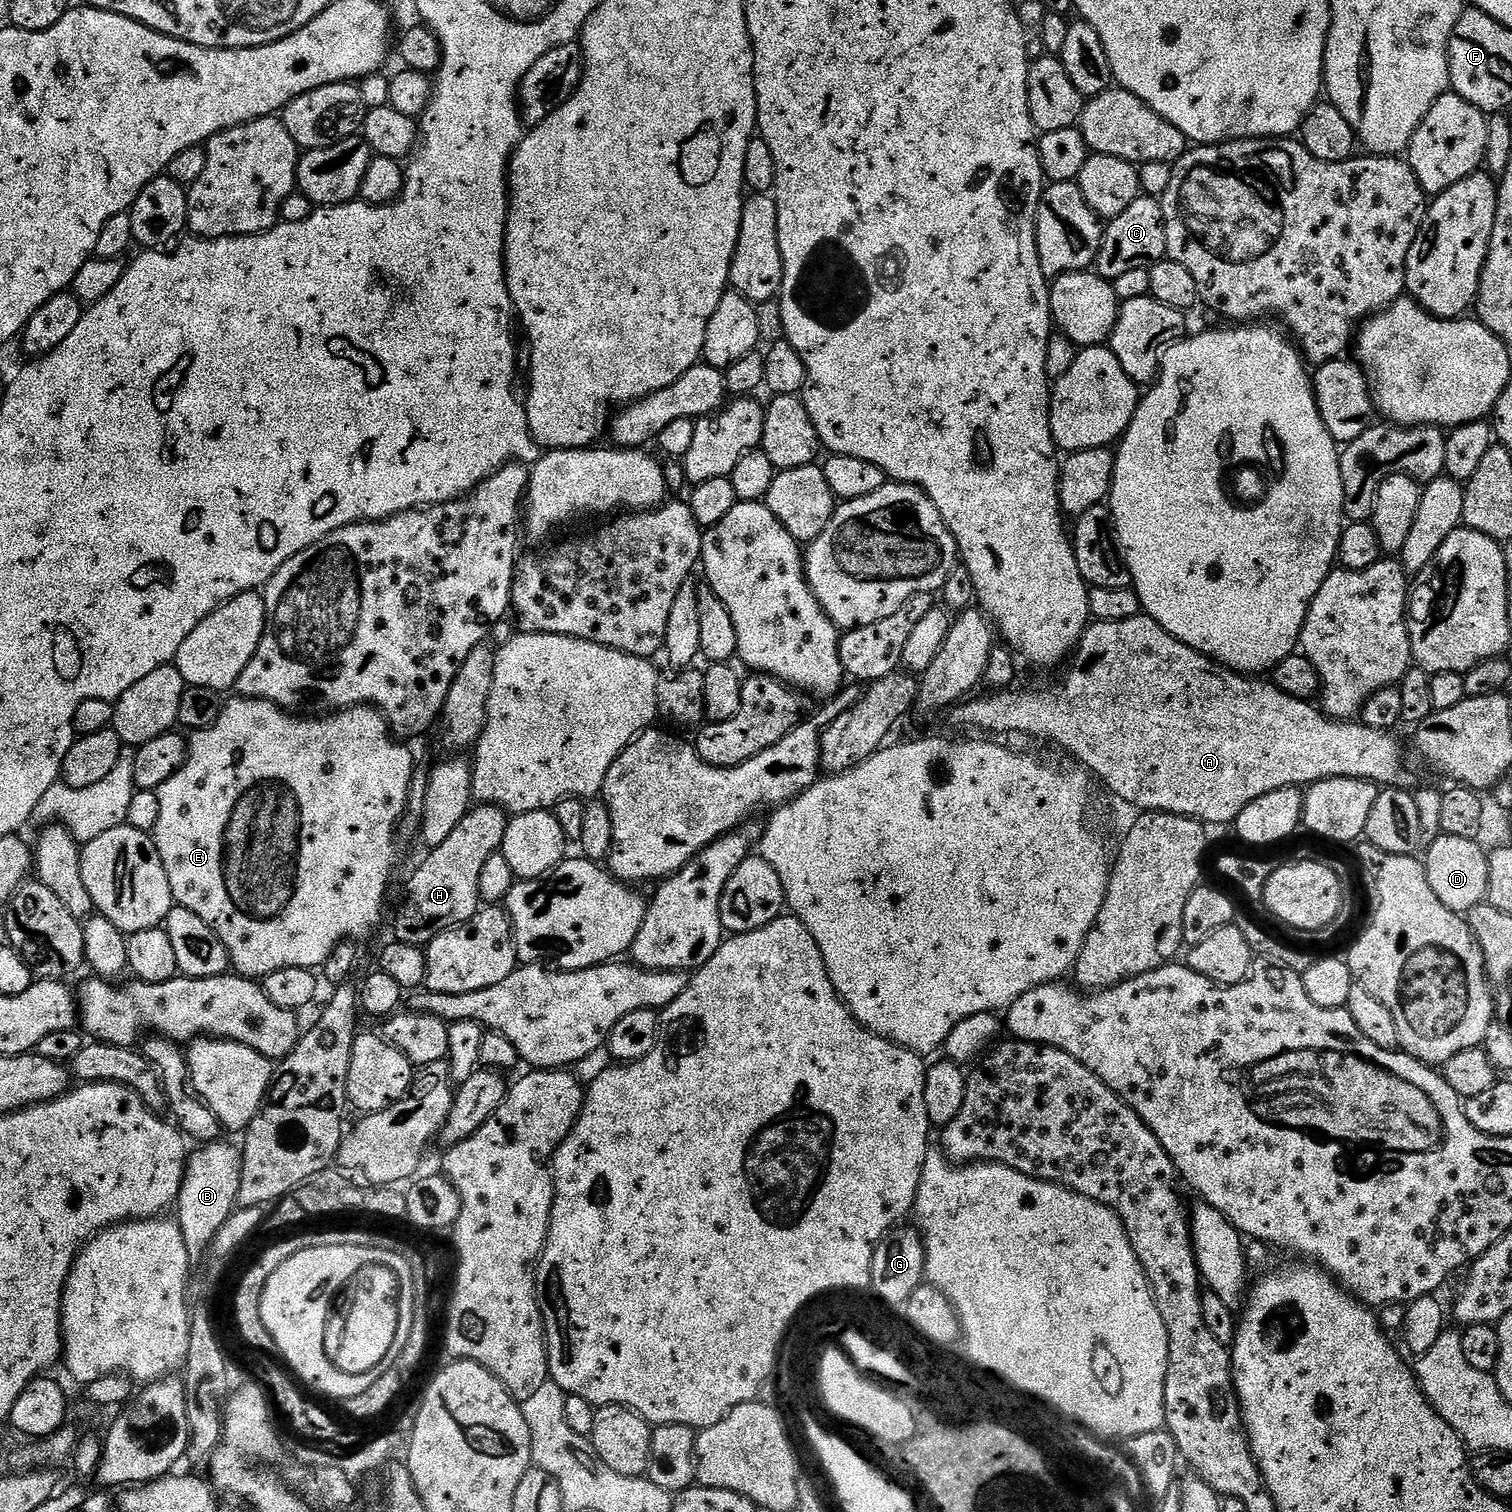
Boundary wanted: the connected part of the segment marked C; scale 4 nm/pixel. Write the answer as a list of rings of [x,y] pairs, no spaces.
[[[1141,195],[1118,218],[1103,225],[1104,237],[1096,255],[1095,272],[1103,280],[1116,280],[1121,274],[1139,268],[1149,269],[1167,257],[1166,226],[1164,225],[1164,205],[1157,197]]]

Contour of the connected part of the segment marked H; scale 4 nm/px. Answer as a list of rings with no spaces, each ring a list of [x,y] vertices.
[[[477,803],[468,809],[466,818],[462,818],[462,822],[458,822],[458,827],[448,835],[446,842],[442,842],[442,846],[431,849],[427,853],[428,857],[417,866],[416,873],[409,878],[404,905],[396,912],[395,939],[399,943],[424,946],[440,932],[456,928],[460,924],[470,922],[470,918],[474,918],[474,914],[482,907],[478,877],[482,875],[482,866],[486,866],[486,858],[500,852],[502,842],[506,838],[506,826],[509,819],[509,813],[505,812],[503,808],[497,808],[495,804]]]

